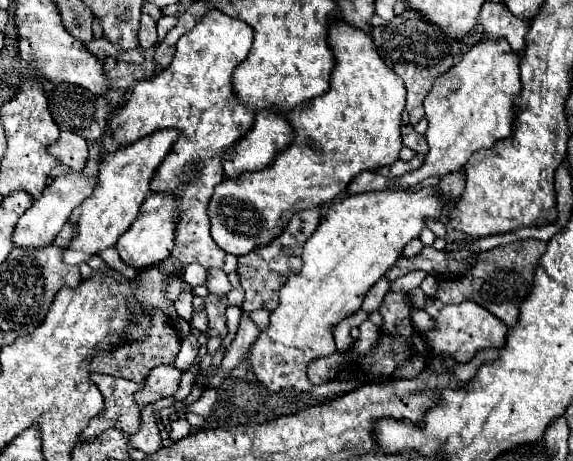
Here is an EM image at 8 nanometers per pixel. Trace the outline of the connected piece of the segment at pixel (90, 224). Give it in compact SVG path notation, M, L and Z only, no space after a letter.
M159 130L155 134L149 134L141 140L137 140L133 146L119 148L115 154L105 154L99 164L97 174L97 186L89 198L81 204L81 216L77 222L75 238L71 238L71 244L63 248L63 262L69 266L79 266L87 262L91 256L101 254L105 248L113 248L119 240L119 236L133 224L137 218L139 206L149 194L149 182L153 178L153 172L163 162L167 152L171 150L173 142L177 140L177 130Z

